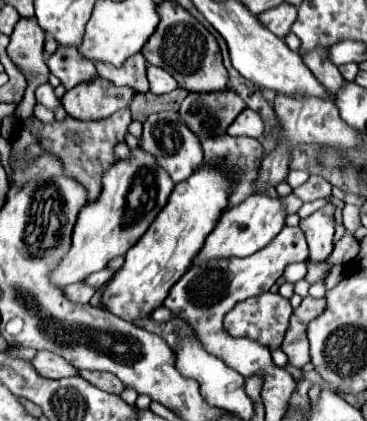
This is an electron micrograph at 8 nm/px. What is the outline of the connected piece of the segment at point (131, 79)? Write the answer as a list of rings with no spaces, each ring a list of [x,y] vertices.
[[[136,53],[132,57],[128,57],[124,61],[122,67],[114,67],[114,65],[106,65],[102,61],[94,63],[98,69],[98,75],[112,81],[114,85],[128,85],[132,89],[136,89],[138,93],[146,93],[148,91],[148,77],[146,77],[146,59],[142,53]]]

